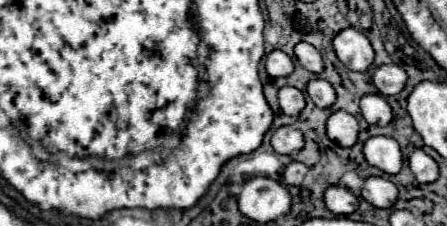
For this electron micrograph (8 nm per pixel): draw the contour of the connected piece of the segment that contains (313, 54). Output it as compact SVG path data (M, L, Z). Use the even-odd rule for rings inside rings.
M305 41L297 43L295 55L297 55L299 63L301 63L307 71L317 73L317 75L323 71L323 57L321 57L321 53L319 53L313 45L309 45L309 43L305 43Z

